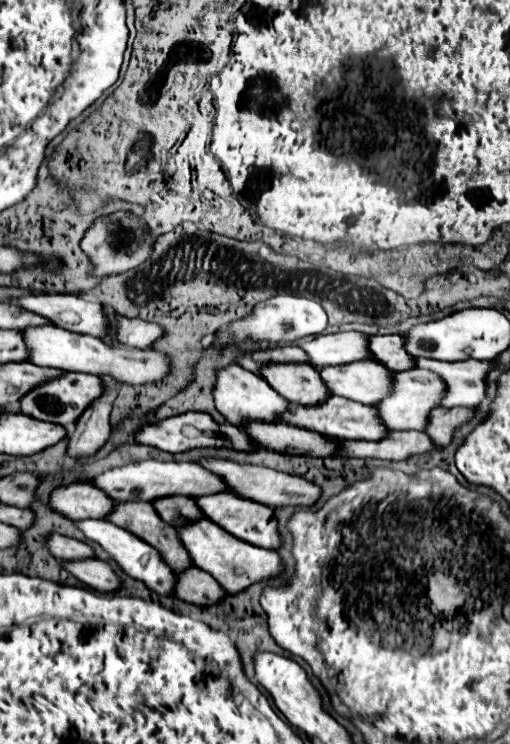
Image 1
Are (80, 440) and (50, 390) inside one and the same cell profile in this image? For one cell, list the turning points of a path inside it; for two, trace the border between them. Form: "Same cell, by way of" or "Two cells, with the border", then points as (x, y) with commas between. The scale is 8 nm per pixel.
Two cells, with the border (73, 427), (76, 420), (81, 416), (83, 409), (86, 409), (87, 405), (90, 405), (91, 401), (94, 401), (95, 397), (99, 397), (99, 395)

